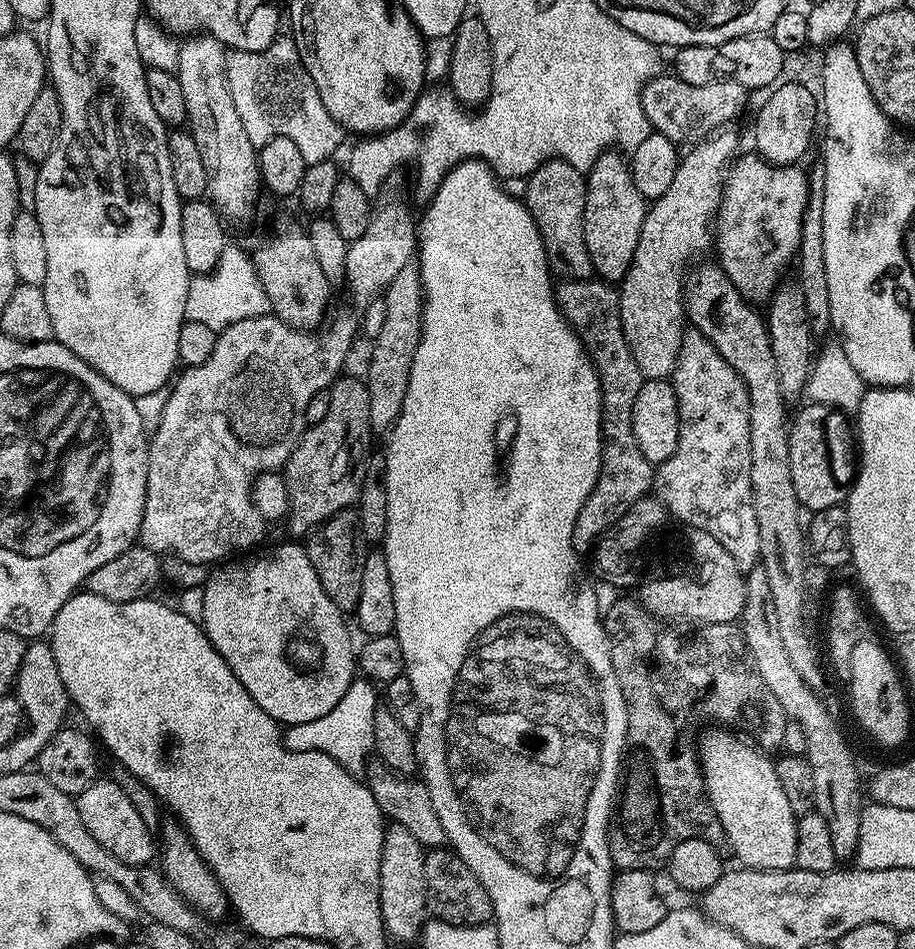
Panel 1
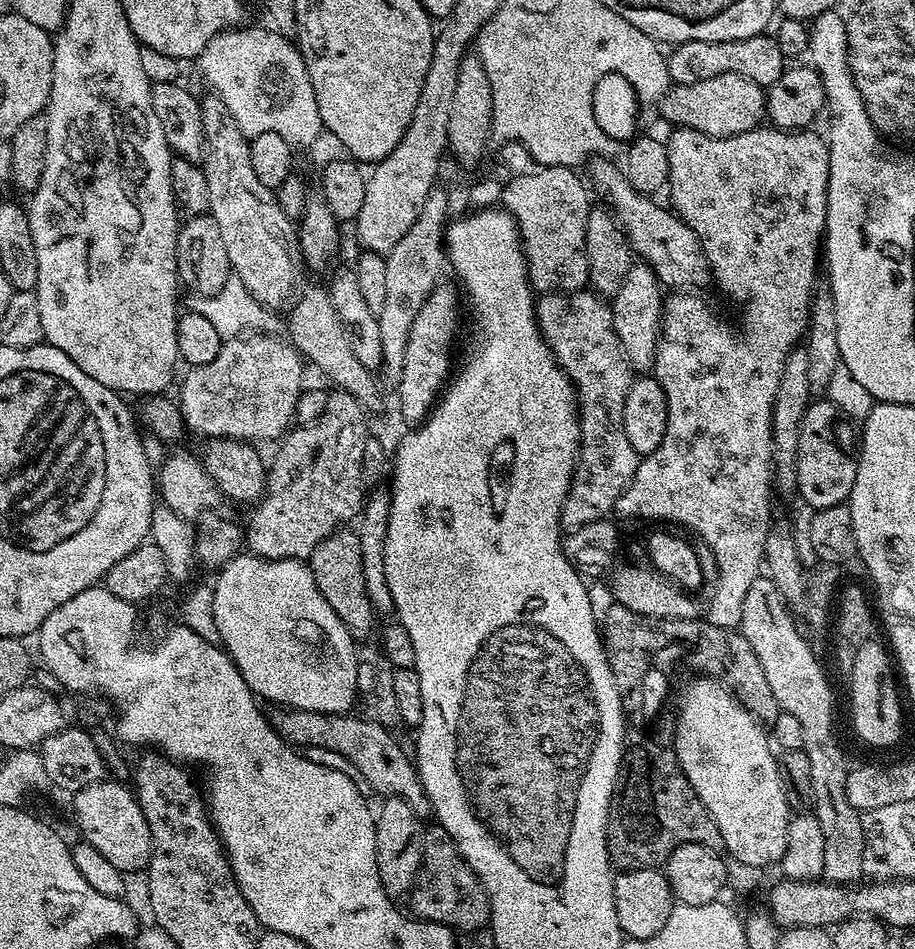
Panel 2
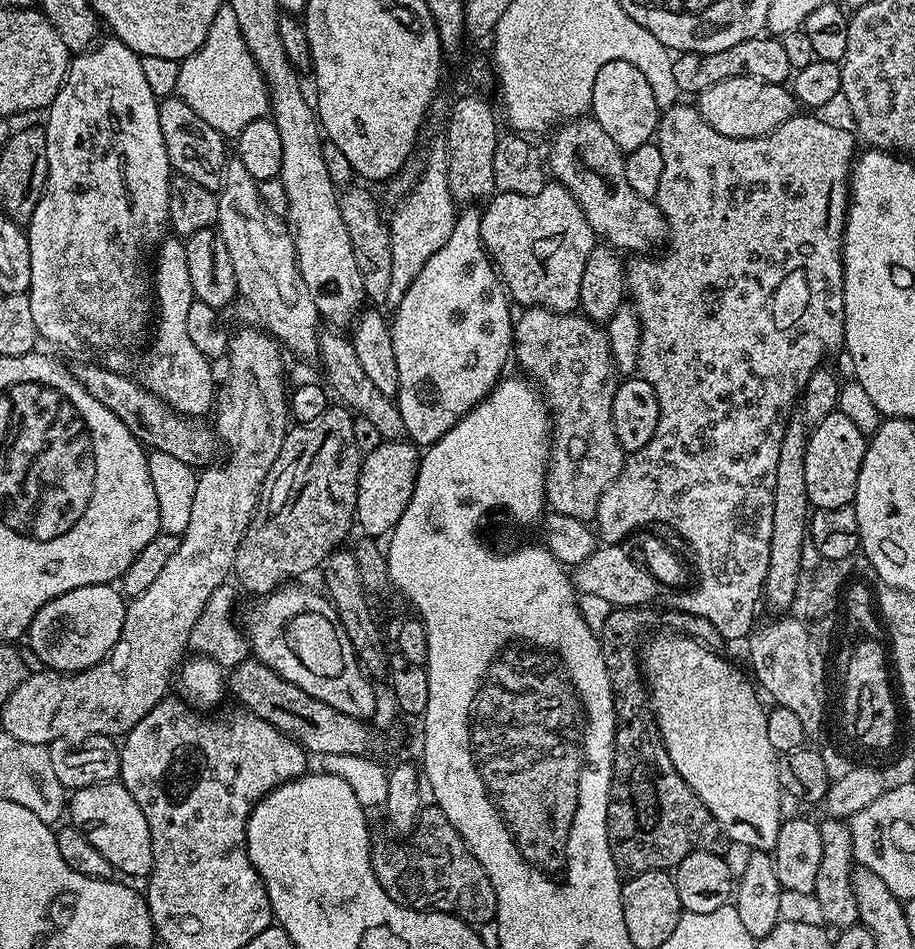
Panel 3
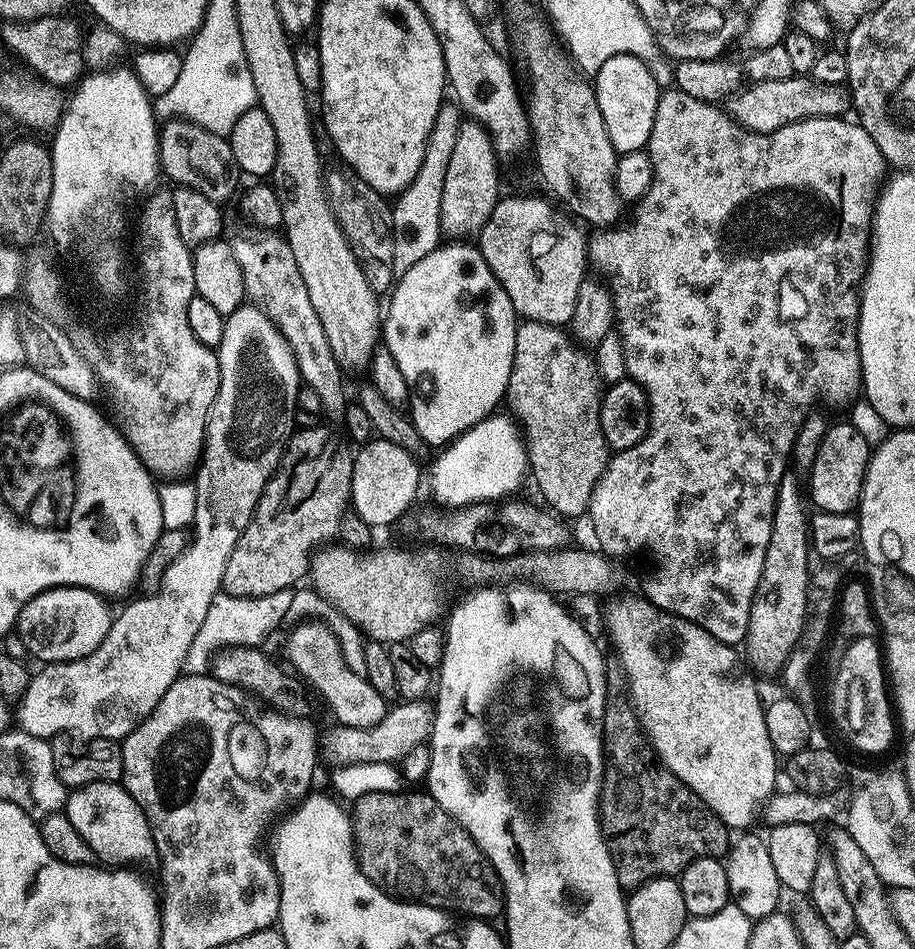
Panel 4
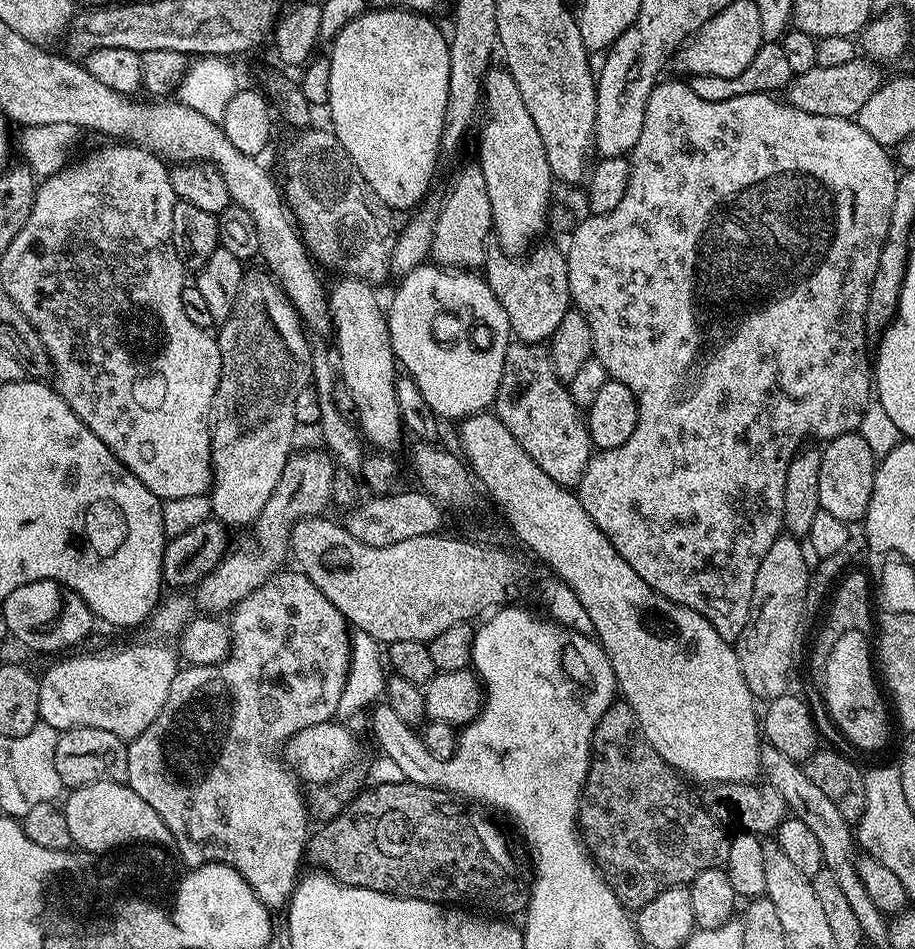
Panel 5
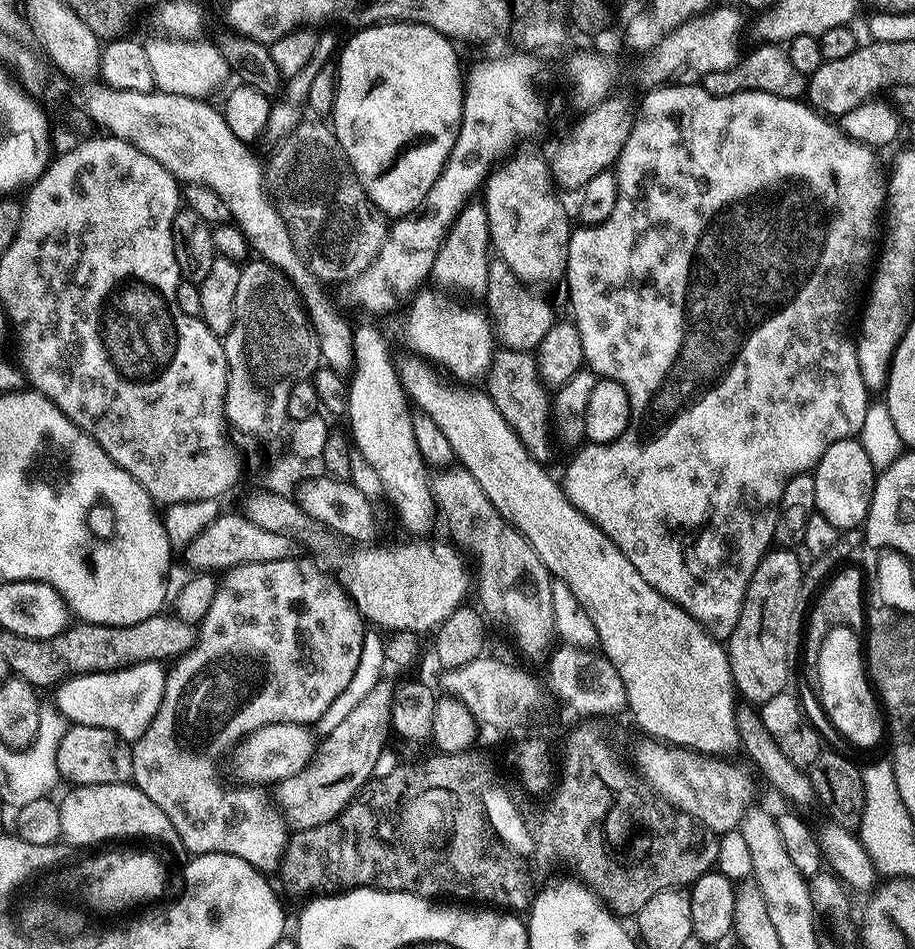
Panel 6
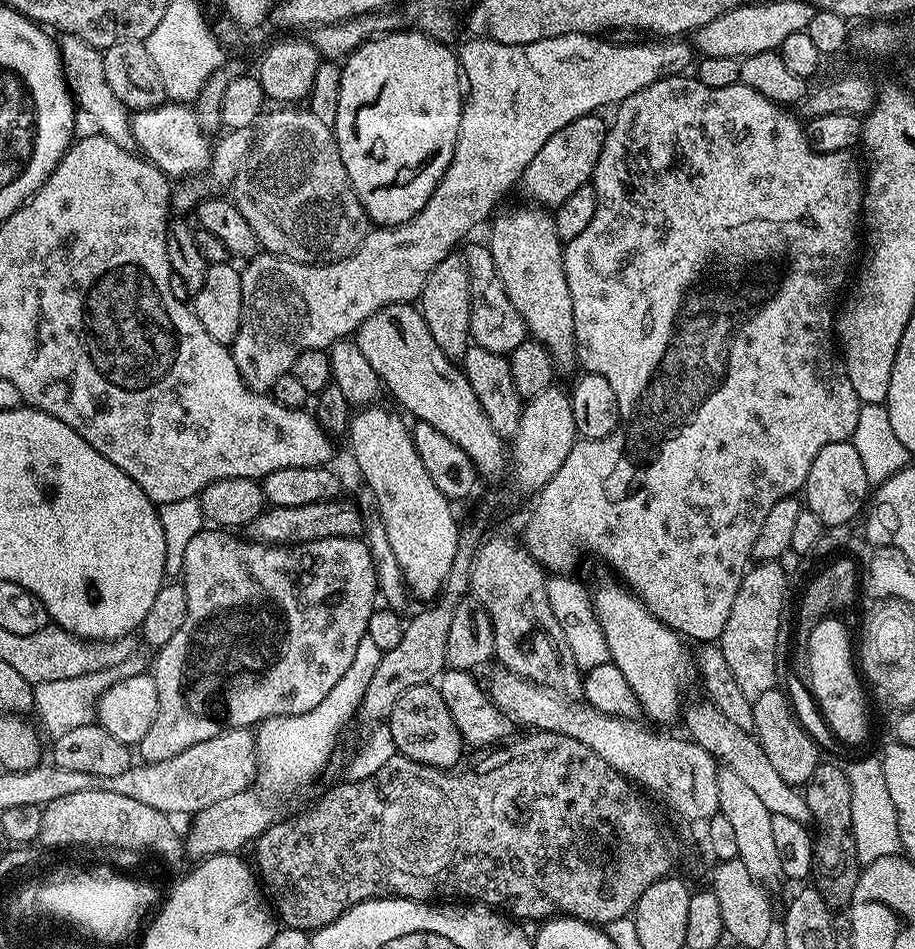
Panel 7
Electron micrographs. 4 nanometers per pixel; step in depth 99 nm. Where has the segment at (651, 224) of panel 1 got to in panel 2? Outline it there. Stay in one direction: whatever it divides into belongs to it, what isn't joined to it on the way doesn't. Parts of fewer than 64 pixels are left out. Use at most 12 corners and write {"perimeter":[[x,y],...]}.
{"perimeter":[[631,265],[611,297],[633,373],[648,374],[662,331],[662,285]]}

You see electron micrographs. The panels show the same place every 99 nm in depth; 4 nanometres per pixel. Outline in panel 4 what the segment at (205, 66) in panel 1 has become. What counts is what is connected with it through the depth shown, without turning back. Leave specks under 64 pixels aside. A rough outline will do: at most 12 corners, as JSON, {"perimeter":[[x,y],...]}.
{"perimeter":[[283,235],[232,244],[245,293],[341,423],[344,371]]}

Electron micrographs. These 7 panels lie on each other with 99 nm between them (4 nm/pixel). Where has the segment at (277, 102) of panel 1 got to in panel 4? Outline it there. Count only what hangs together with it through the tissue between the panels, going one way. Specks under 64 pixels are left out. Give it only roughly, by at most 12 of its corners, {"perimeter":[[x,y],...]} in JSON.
{"perimeter":[[236,16],[205,17],[160,120],[227,135],[257,103]]}

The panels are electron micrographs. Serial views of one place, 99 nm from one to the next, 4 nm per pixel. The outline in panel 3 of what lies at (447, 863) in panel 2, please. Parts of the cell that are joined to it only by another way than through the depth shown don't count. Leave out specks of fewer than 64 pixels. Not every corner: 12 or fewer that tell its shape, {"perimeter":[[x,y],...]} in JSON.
{"perimeter":[[440,808],[408,842],[372,846],[382,890],[403,908],[449,912],[494,886]]}

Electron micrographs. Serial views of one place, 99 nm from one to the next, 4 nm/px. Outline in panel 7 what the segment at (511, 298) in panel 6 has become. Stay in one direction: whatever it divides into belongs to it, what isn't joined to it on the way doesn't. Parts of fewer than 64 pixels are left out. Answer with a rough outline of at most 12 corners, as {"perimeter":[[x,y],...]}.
{"perimeter":[[487,243],[462,255],[472,275],[471,343],[508,356],[526,339]]}

